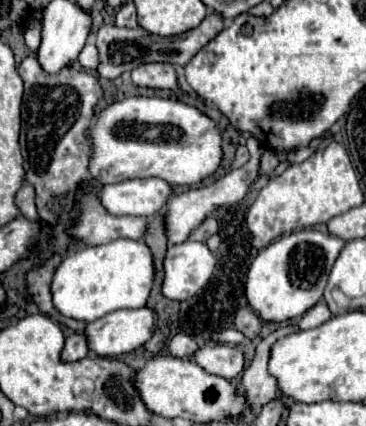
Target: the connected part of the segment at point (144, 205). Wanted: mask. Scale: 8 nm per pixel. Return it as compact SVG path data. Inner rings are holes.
M128 179L124 183L104 185L102 205L112 215L156 215L174 187L164 179Z

